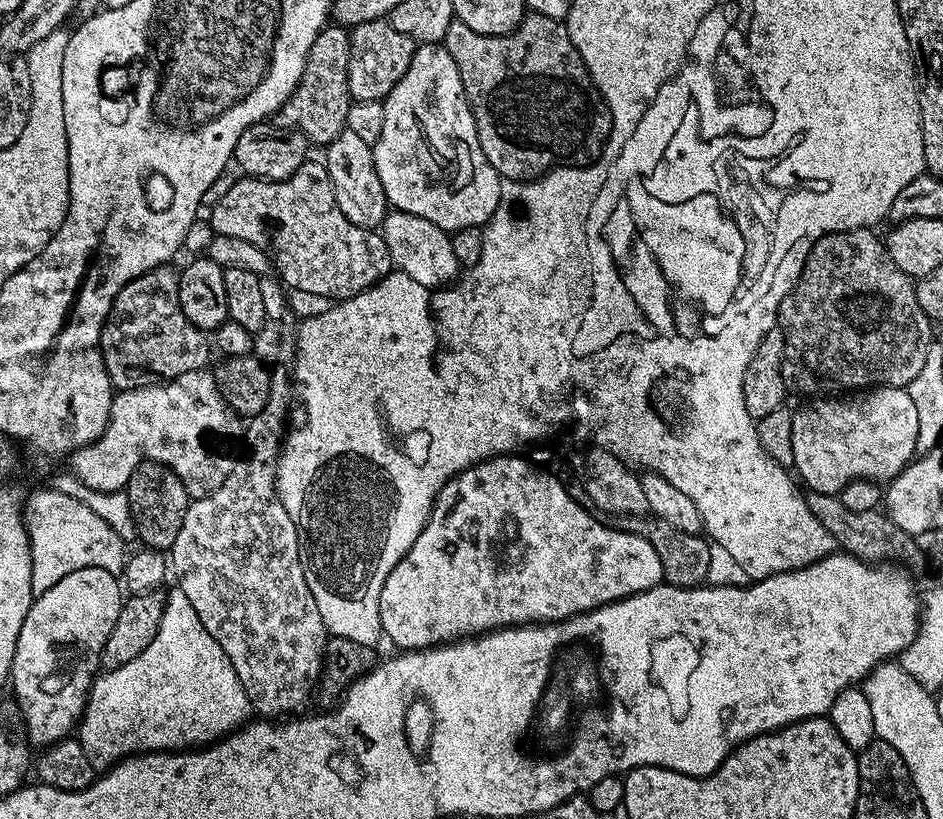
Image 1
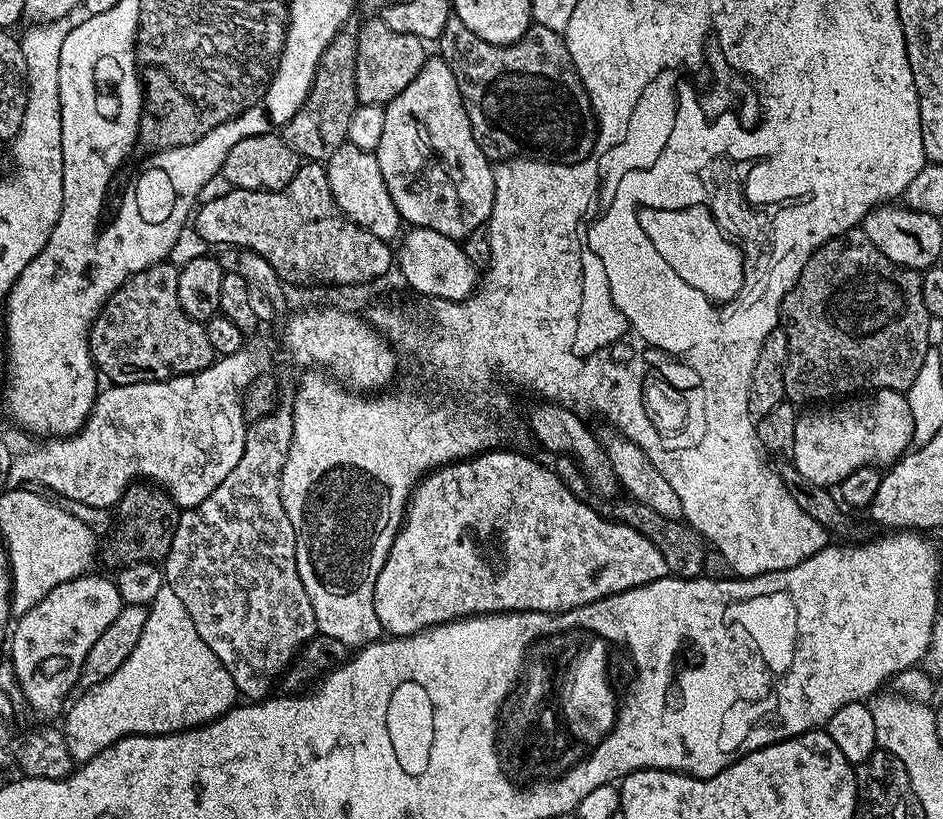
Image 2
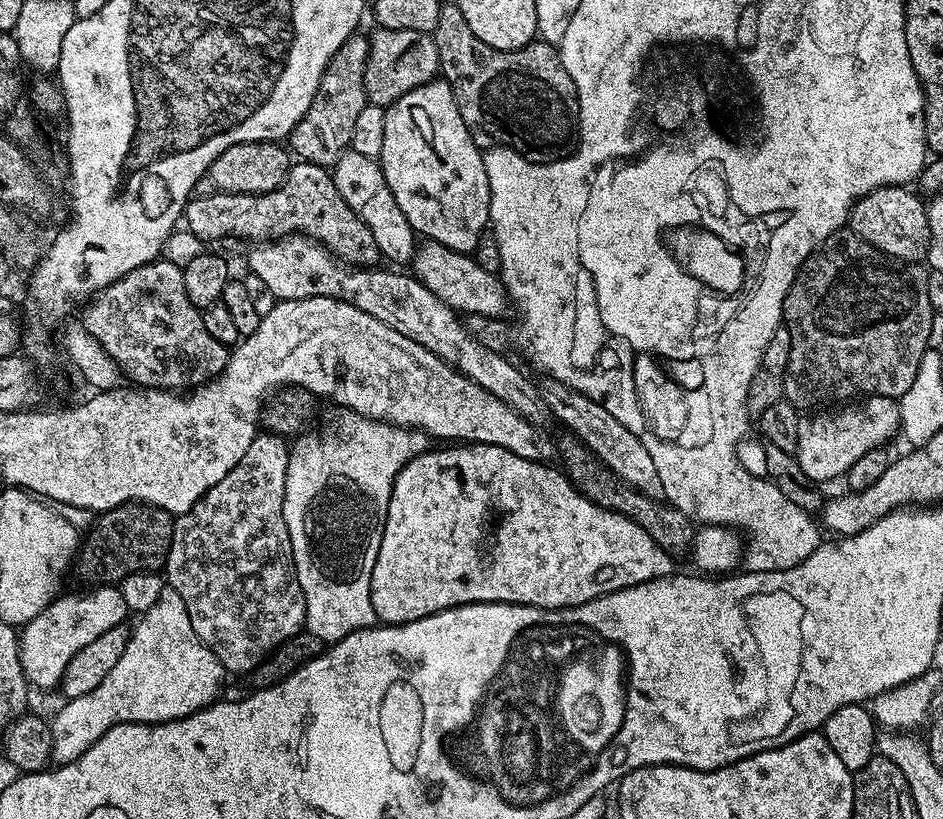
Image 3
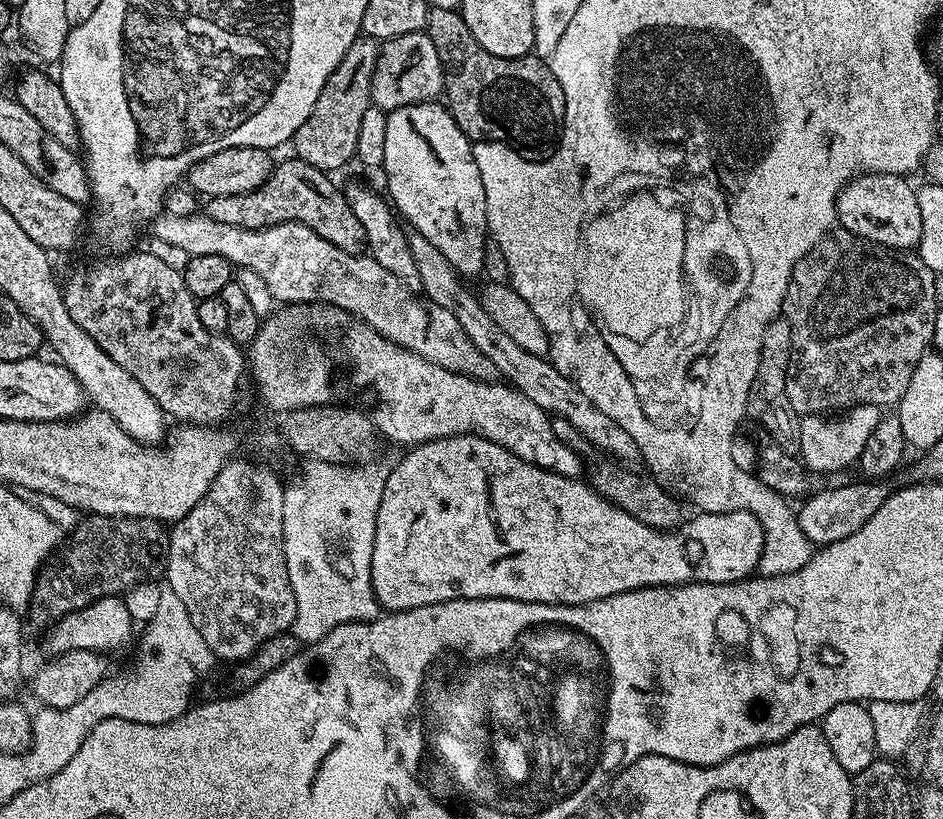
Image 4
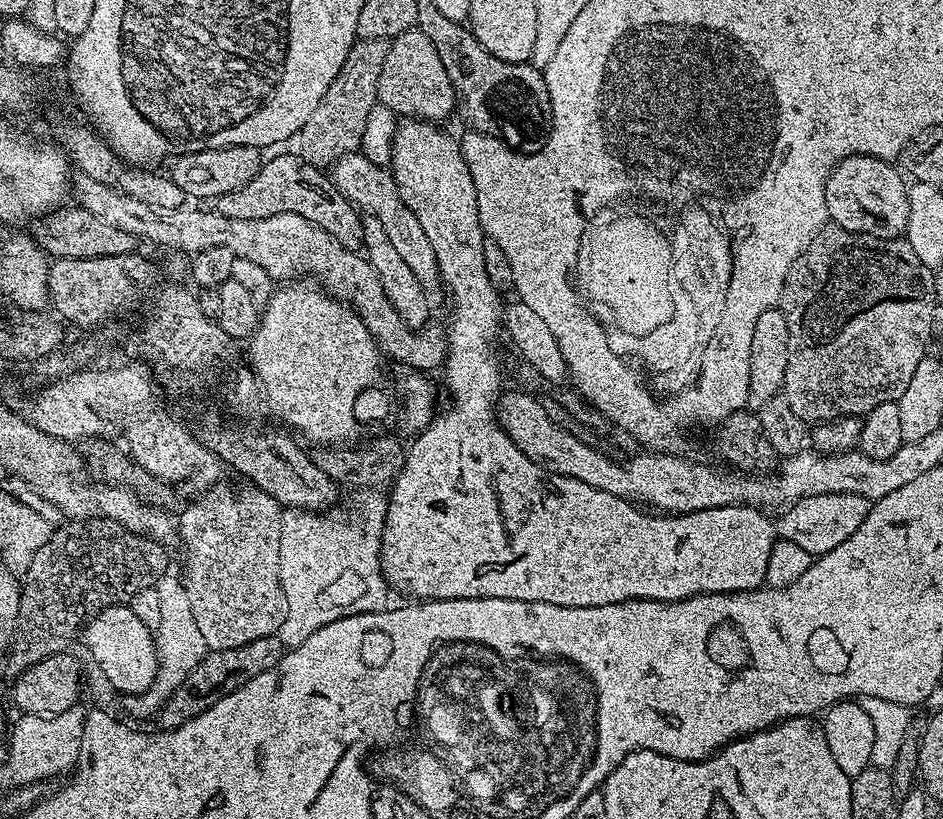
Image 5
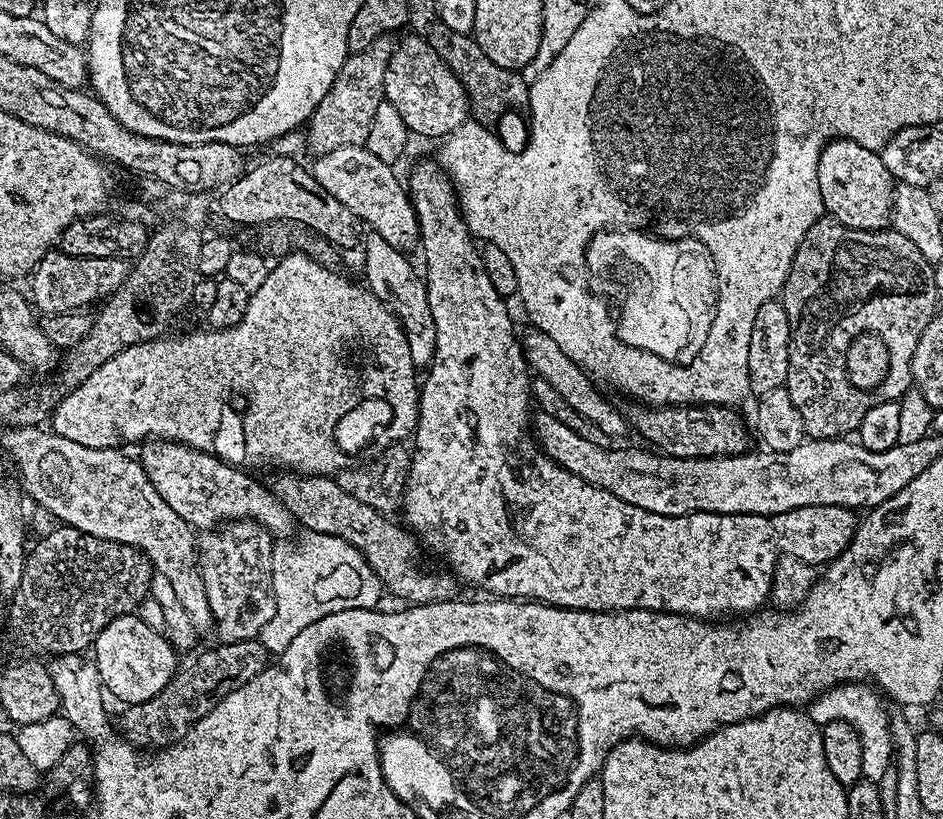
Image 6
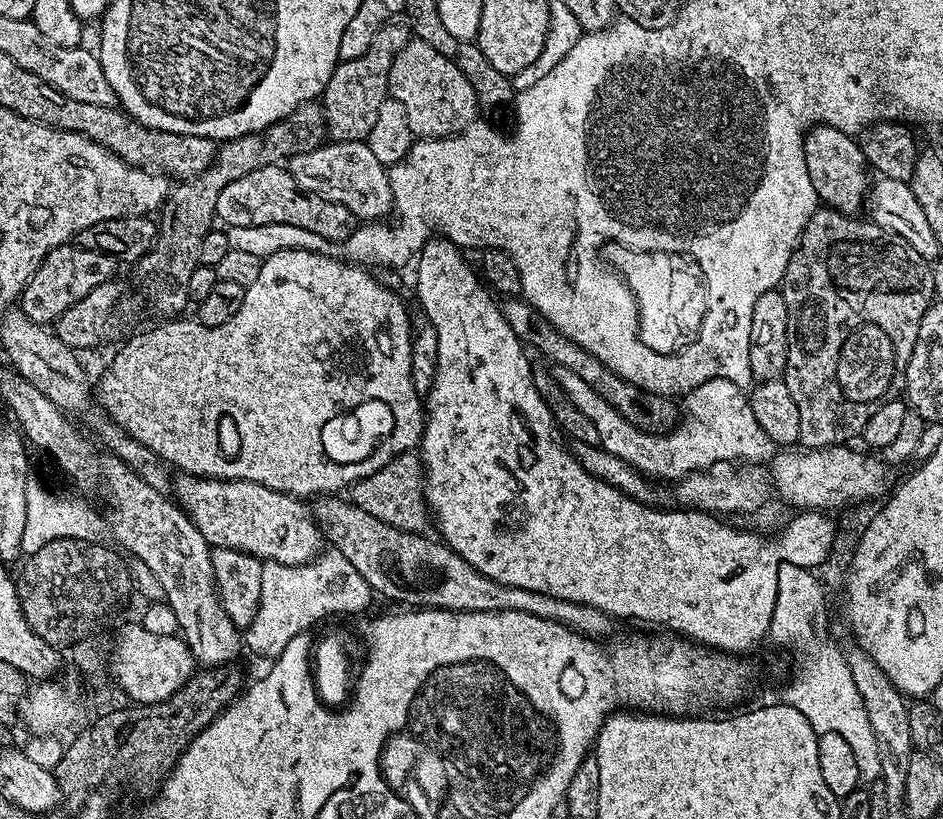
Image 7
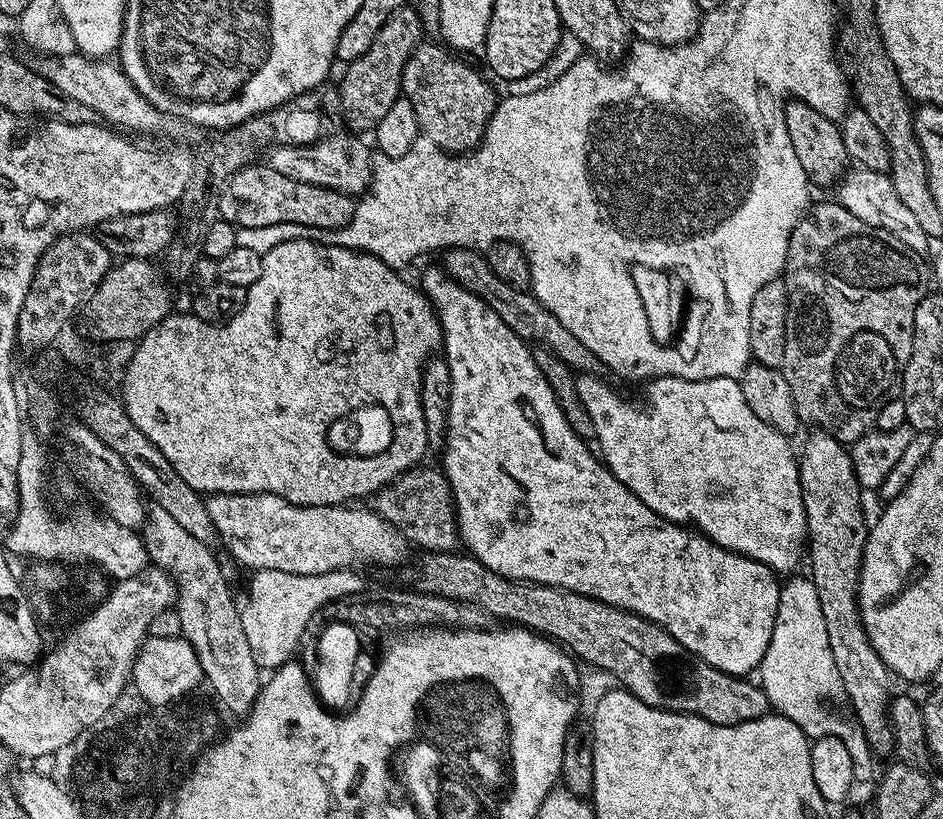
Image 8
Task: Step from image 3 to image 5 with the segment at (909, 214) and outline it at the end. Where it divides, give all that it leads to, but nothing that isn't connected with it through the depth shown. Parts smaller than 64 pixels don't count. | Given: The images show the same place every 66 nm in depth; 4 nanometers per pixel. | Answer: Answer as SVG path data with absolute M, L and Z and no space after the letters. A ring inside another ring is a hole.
M847 156L837 162L824 187L829 221L842 230L874 238L895 240L903 237L908 226L909 185L904 184L905 177L896 166L895 163L873 156Z

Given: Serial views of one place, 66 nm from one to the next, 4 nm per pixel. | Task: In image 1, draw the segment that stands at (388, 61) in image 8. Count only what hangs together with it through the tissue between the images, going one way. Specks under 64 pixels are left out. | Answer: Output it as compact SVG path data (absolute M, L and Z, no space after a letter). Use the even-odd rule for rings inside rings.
M344 26L324 27L318 34L314 46L310 46L302 78L294 94L281 106L278 120L285 124L285 129L296 129L305 133L309 145L327 146L330 142L334 142L334 138L338 138L338 134L345 131L346 114L353 102L348 85L349 74L349 29Z

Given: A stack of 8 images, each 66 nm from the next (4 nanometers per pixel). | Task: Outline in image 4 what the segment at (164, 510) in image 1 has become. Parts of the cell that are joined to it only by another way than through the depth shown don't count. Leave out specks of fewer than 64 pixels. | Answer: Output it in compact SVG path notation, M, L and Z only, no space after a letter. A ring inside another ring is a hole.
M89 515L77 524L69 536L59 551L53 552L45 561L44 567L36 575L31 602L26 609L26 620L30 626L32 624L41 630L45 629L68 613L84 609L103 597L123 595L142 581L159 579L167 571L170 532L157 520Z

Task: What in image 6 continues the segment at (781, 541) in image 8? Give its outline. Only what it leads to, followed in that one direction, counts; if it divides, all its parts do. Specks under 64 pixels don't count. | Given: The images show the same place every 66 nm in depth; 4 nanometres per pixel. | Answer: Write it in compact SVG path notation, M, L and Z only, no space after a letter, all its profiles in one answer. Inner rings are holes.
M535 326L529 327L529 329L529 332L525 336L523 333L522 336L524 358L528 362L529 369L536 376L546 378L546 382L550 382L550 386L554 386L554 390L558 390L558 394L562 394L562 398L566 398L569 406L574 406L574 410L578 410L578 414L582 414L582 418L594 422L594 426L599 426L609 438L615 438L626 432L626 421L621 409L615 408L591 384L593 381L590 379L589 373L578 367L570 358L566 358L566 350L562 350L562 346L558 346L558 342L554 342L554 338L550 338L550 334L540 331Z

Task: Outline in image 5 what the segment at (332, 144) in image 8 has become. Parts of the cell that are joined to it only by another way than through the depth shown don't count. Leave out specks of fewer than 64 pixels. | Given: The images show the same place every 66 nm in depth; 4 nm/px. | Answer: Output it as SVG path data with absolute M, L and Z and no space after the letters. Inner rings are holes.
M360 151L351 152L349 156L344 156L332 165L330 179L338 191L350 203L355 204L361 213L378 218L378 222L382 222L386 238L390 238L390 246L394 246L394 250L398 250L398 255L405 260L406 266L414 270L414 278L418 278L425 292L435 294L436 291L441 291L440 271L434 258L434 250L430 247L430 241L426 239L426 233L422 231L418 218L414 218L414 210L410 210L410 206L402 202L391 171L370 162L370 158L363 156Z

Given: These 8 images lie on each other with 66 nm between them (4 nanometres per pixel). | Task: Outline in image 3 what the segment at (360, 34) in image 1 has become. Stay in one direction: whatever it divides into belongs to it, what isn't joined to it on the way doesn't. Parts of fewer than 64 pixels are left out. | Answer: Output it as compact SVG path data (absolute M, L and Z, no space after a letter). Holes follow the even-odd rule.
M377 27L376 33L368 36L370 54L366 58L366 78L364 89L369 104L390 106L400 100L402 94L422 86L427 80L437 79L440 72L440 59L436 41L427 32L414 30L386 30Z

